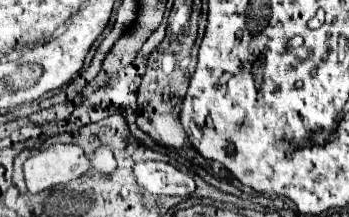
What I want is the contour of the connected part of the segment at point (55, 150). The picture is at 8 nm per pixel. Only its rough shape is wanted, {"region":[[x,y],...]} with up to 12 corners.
{"region":[[56,143],[24,163],[30,193],[90,169],[82,147]]}

